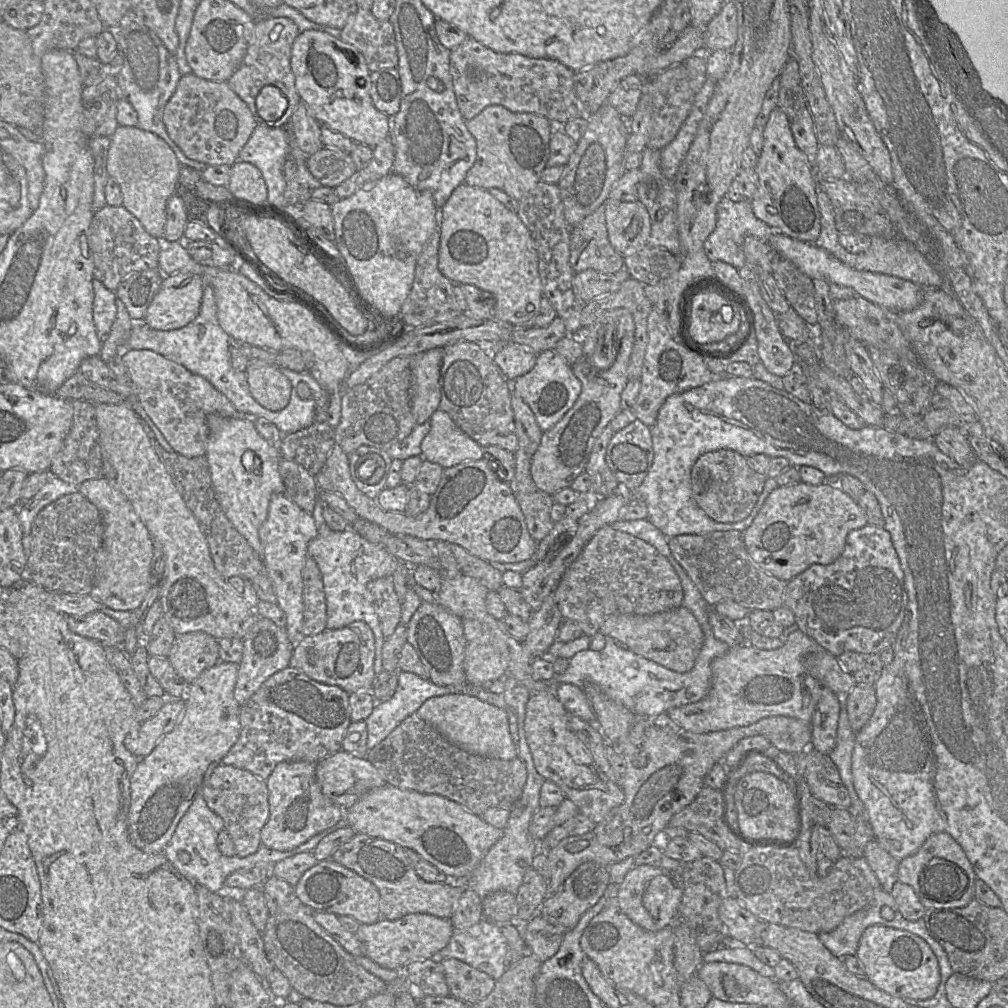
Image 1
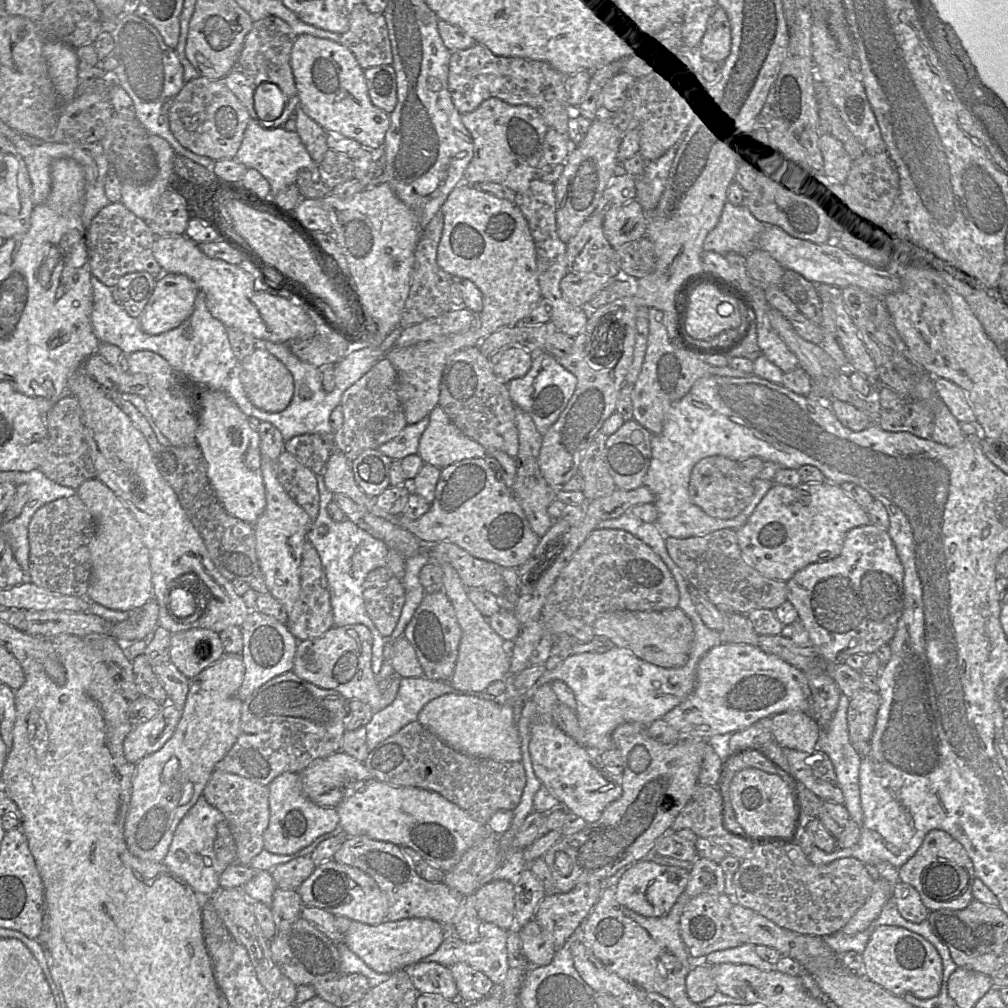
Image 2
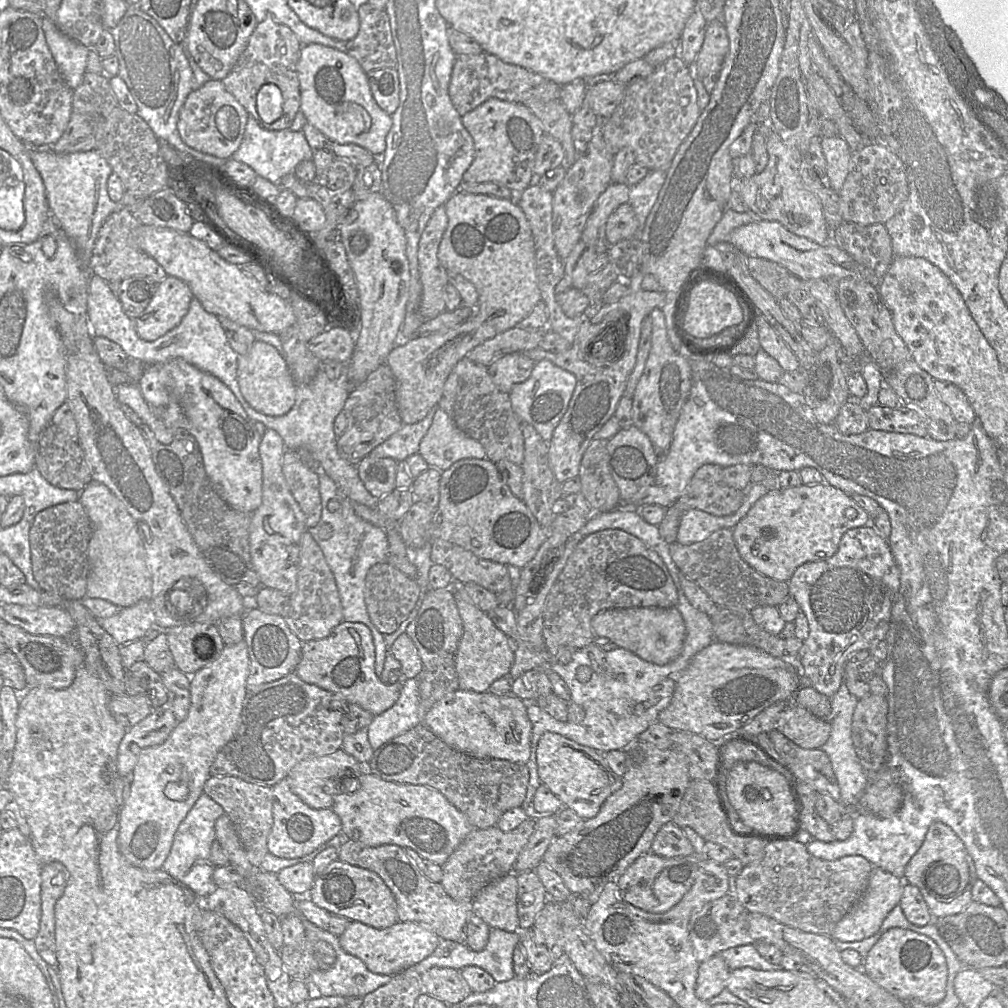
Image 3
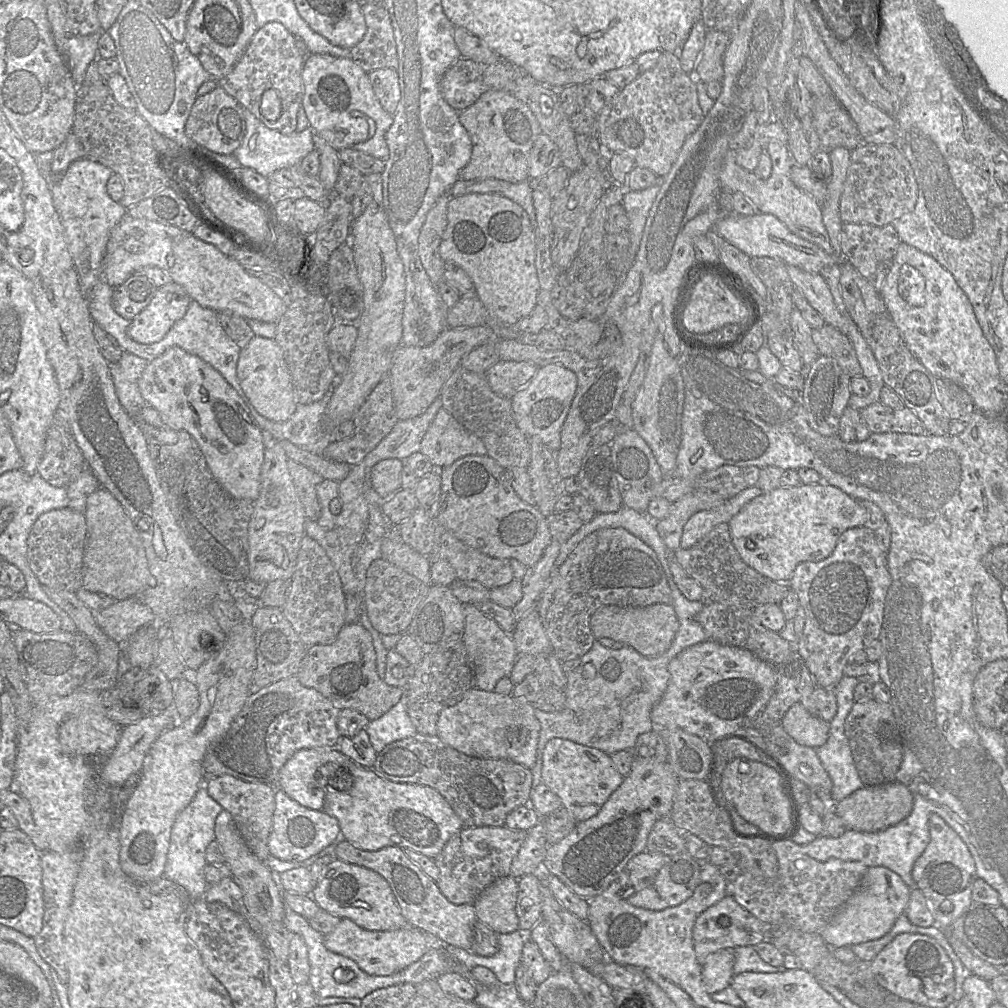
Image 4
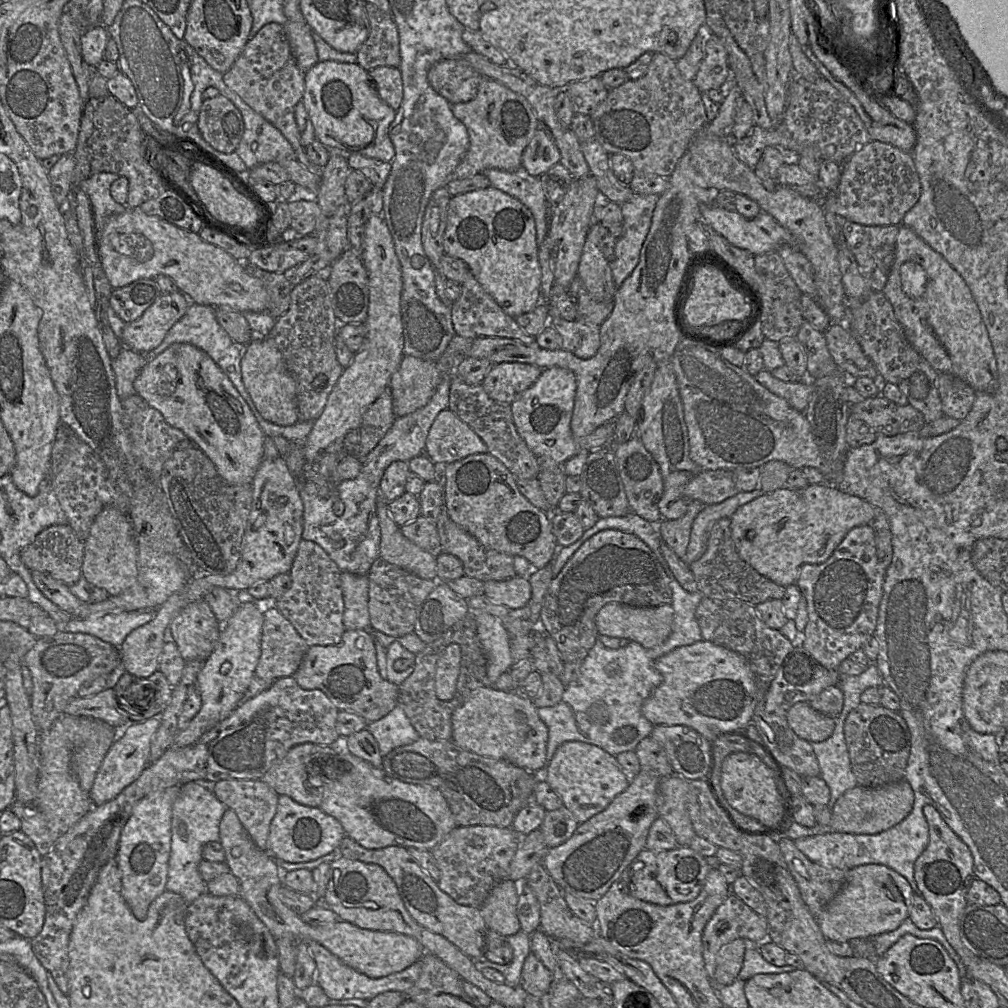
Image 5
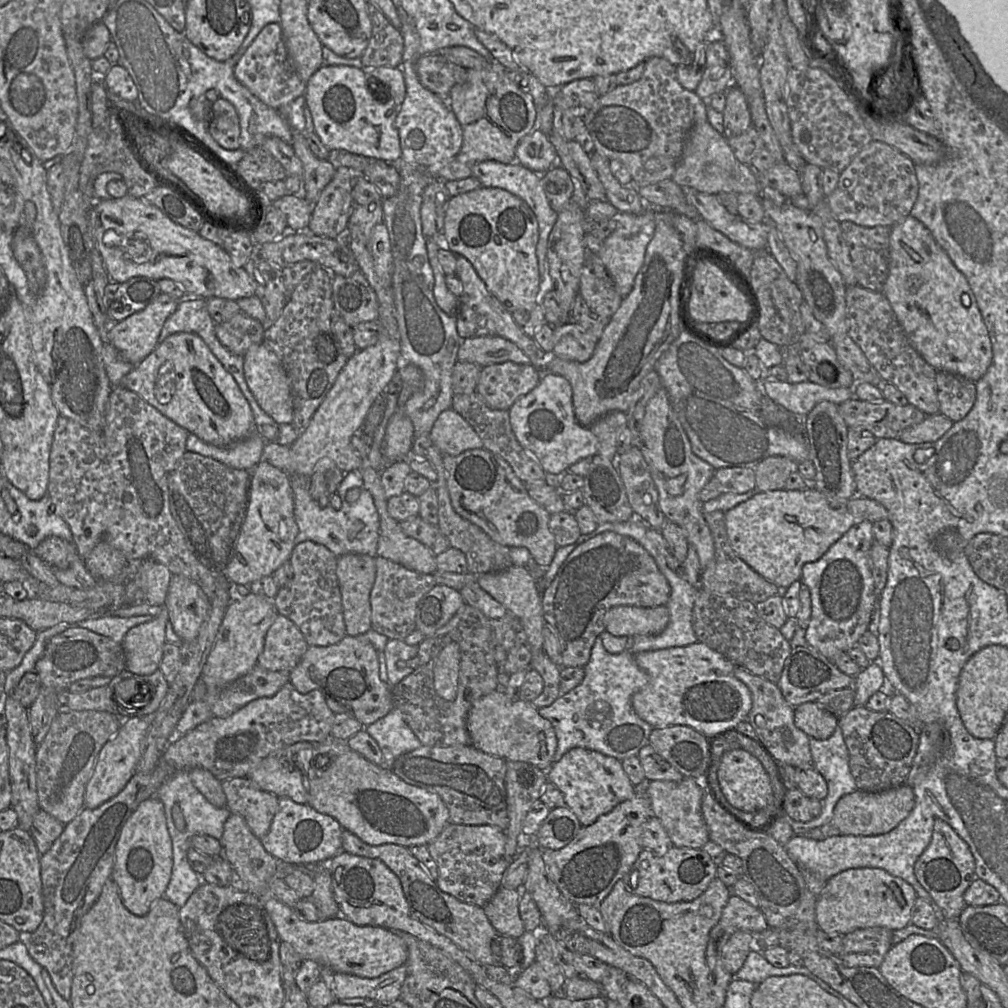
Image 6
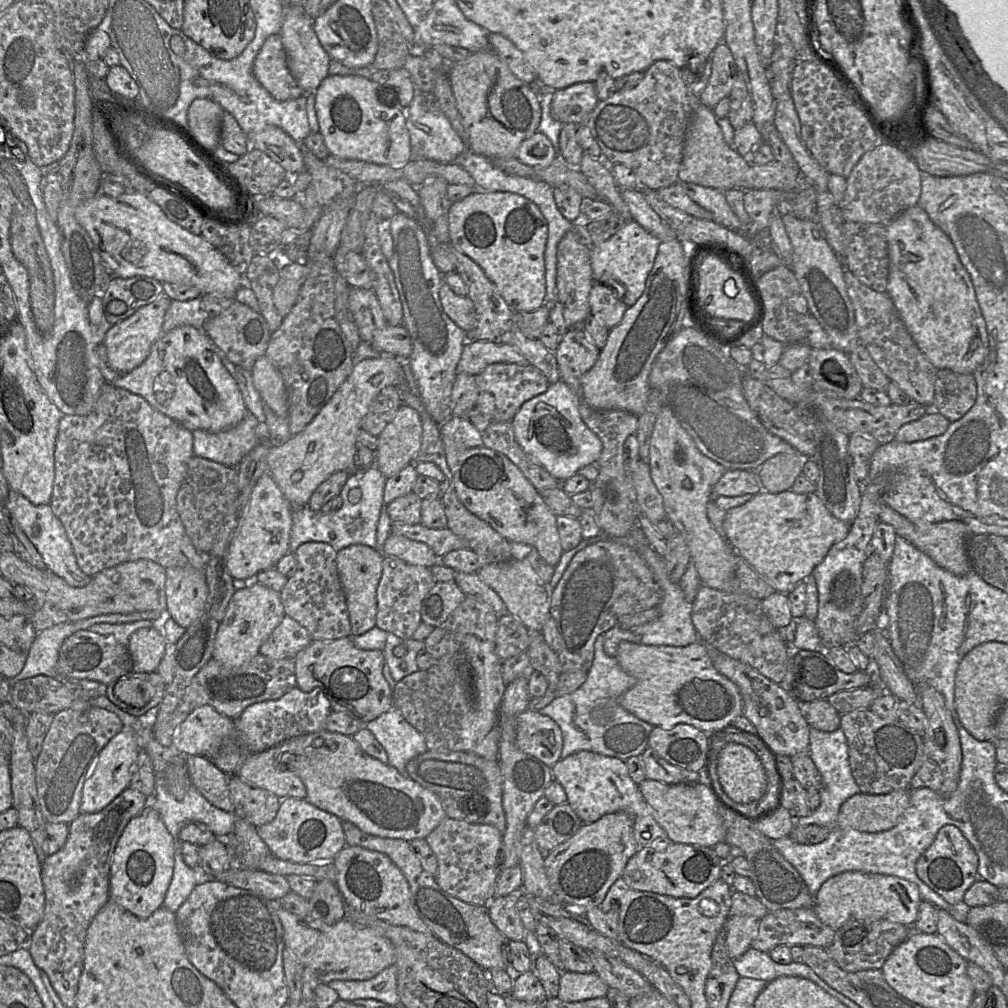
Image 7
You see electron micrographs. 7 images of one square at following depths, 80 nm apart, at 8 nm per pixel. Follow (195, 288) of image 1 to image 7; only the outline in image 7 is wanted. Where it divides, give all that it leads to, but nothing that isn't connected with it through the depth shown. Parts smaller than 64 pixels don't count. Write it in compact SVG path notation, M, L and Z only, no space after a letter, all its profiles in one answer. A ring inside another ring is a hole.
M162 293L153 302L140 307L130 317L112 325L106 332L104 343L109 367L118 374L125 374L138 367L147 358L154 342L161 337L164 316L171 299Z

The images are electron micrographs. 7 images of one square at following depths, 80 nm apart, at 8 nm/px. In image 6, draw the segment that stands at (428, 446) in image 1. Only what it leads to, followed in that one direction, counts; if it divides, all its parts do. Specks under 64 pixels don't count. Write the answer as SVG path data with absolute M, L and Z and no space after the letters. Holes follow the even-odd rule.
M451 408L438 416L429 436L442 455L457 456L466 450L483 448L475 430Z

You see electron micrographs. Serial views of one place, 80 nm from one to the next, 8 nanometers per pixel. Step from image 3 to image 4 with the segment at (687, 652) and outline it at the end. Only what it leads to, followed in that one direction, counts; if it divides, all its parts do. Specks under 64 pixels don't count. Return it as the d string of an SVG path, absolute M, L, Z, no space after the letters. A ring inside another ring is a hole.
M665 569L665 574L671 588L672 606L678 620L679 630L670 648L659 657L642 656L635 649L623 646L610 649L602 646L596 639L591 649L580 657L580 664L574 670L567 672L565 688L566 702L559 712L544 712L535 709L535 716L541 725L537 745L536 762L530 769L532 772L532 788L542 783L542 756L547 742L552 738L563 738L575 743L597 748L612 755L621 750L632 749L639 735L657 729L652 723L651 711L664 695L670 680L668 665L670 661L685 648L707 640L698 615L703 609L704 601L690 601L677 586L671 569ZM606 661L619 663L620 674L615 680L607 680L602 675L602 665ZM590 663L596 669L593 679L585 677L584 665Z

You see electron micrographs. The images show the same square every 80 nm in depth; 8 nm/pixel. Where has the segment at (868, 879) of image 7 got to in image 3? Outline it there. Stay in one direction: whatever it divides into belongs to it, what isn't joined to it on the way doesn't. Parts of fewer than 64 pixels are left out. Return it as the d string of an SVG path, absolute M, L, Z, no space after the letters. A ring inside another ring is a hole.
M873 867L867 889L858 903L835 925L830 936L841 942L855 942L869 938L881 927L888 913L900 903L904 883L891 873Z

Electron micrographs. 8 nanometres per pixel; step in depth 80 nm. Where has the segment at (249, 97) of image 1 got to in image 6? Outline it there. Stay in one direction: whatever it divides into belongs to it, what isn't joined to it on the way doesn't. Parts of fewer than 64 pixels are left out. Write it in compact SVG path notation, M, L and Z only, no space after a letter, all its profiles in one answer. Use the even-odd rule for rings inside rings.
M279 23L264 26L234 67L235 78L263 103L284 110L293 100L305 95L307 84L294 69ZM293 131L292 136L292 146L304 168L305 199L312 204L316 204L323 189L333 179L336 167L328 160L319 159L311 151L304 133Z

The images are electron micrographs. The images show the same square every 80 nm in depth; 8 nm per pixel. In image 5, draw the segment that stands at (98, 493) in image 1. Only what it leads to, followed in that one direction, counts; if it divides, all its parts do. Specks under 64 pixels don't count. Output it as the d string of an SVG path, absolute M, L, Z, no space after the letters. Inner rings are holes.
M106 506L95 517L85 541L82 575L92 585L116 596L129 588L138 574L138 547L128 516L113 506Z

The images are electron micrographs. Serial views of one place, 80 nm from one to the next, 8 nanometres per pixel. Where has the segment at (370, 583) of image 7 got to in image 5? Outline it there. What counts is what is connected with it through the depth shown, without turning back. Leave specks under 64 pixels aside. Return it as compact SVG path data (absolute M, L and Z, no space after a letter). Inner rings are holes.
M341 572L344 600L343 624L346 630L372 630L368 609L369 578Z

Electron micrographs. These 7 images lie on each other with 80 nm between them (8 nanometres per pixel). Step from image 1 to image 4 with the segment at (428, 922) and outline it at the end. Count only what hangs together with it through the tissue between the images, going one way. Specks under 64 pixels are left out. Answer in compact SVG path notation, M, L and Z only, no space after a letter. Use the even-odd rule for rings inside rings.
M342 918L333 931L324 935L324 945L329 951L354 960L369 975L387 976L415 963L430 950L427 934L416 927L371 931L361 928L348 918Z

